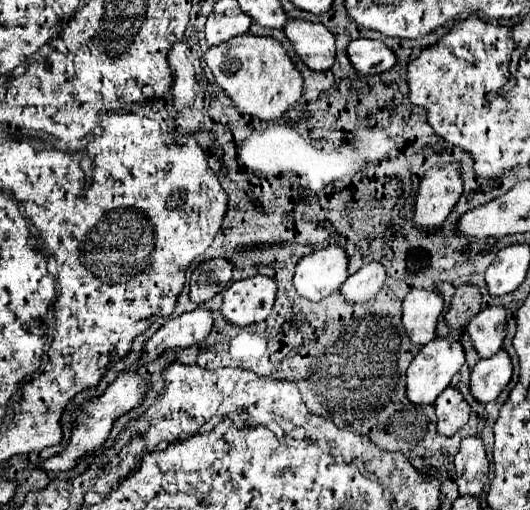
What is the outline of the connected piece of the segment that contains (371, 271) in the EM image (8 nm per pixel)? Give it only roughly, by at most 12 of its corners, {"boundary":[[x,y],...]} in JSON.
{"boundary":[[369,262],[339,290],[349,302],[365,302],[381,290],[385,266]]}

